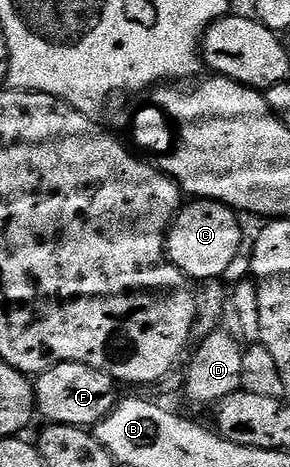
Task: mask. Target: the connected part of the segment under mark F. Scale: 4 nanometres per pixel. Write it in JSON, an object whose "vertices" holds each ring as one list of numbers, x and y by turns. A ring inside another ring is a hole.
{"vertices":[[58,363,34,380,35,410,38,418,48,424,94,428,115,407,119,400,116,380,101,369,80,363],[117,388,117,389,116,389]]}

